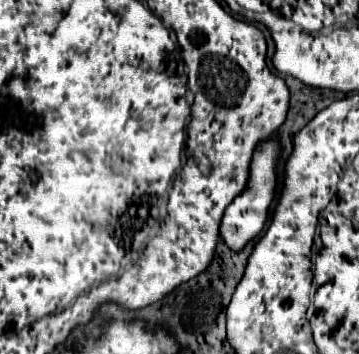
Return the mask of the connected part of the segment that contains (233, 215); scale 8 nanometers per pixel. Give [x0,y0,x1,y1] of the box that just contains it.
[220,138,278,250]

